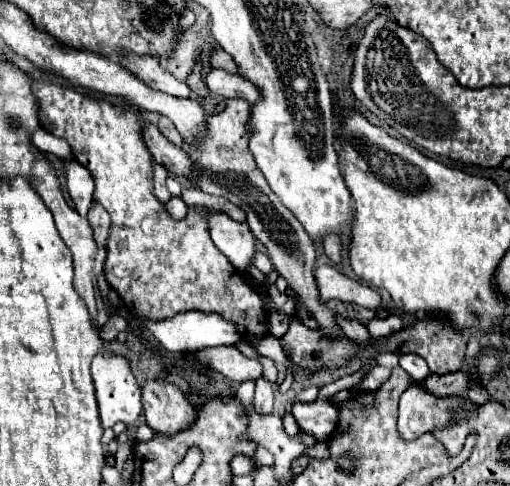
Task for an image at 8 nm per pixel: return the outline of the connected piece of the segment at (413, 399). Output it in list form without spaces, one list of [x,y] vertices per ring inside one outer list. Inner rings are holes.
[[[409,387],[399,401],[399,435],[411,441],[433,429],[445,429],[457,411],[473,411],[473,407],[479,405],[461,395],[437,397],[421,387]]]

